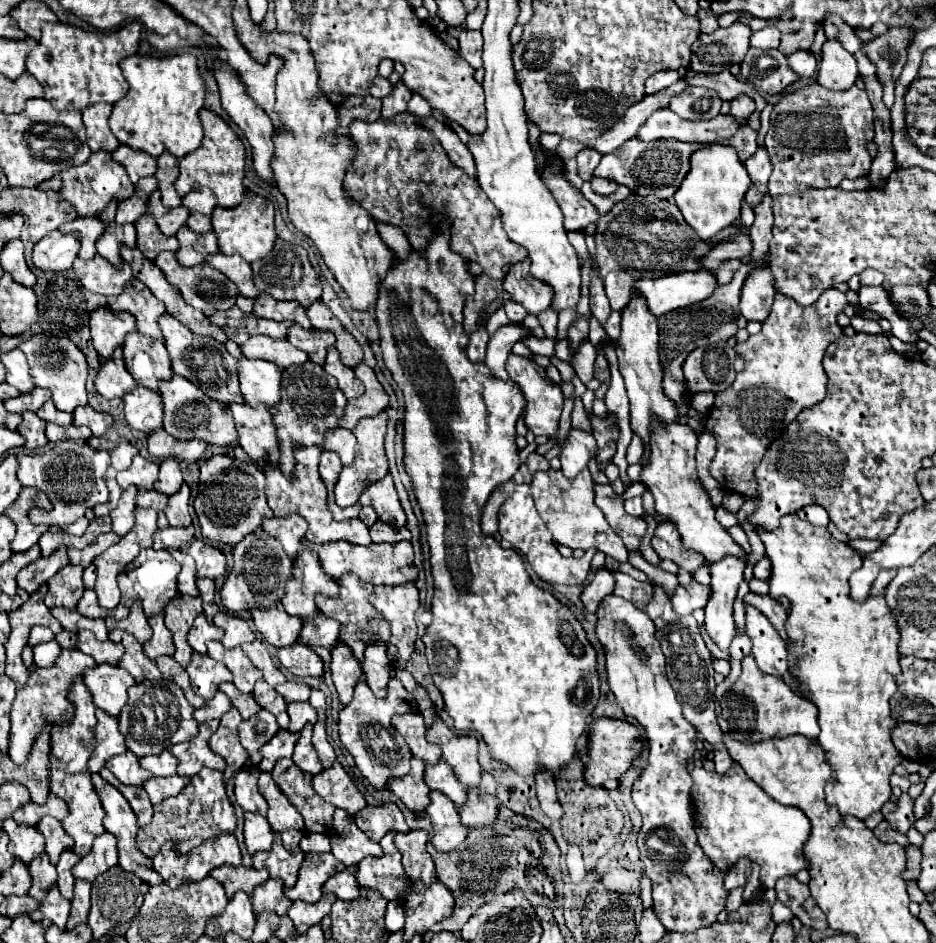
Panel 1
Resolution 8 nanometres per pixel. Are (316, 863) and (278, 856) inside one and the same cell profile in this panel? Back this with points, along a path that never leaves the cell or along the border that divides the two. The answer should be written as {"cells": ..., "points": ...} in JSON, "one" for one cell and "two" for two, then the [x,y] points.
{"cells":"two","points":[[285,889],[290,889],[294,884],[296,884],[297,875],[301,863],[303,863],[305,854]]}

